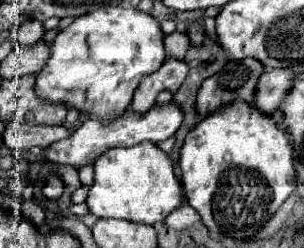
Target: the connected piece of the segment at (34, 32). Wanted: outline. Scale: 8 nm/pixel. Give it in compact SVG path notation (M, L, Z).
M31 19L23 22L20 26L17 41L22 45L32 46L42 38L44 33L43 23Z

